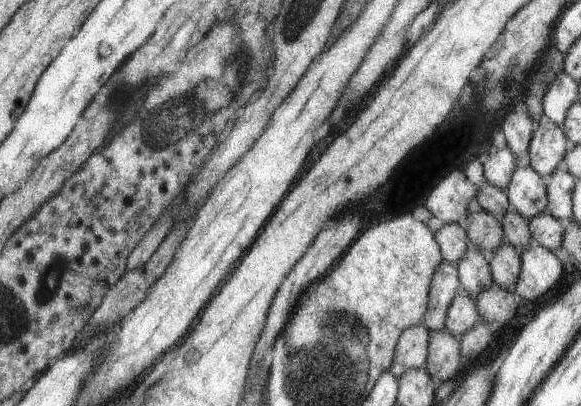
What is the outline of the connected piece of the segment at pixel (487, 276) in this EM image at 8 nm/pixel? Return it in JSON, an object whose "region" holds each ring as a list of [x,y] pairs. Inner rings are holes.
{"region":[[[474,243],[467,246],[466,254],[457,262],[456,266],[461,286],[464,287],[474,300],[493,283],[491,266],[486,257]]]}

